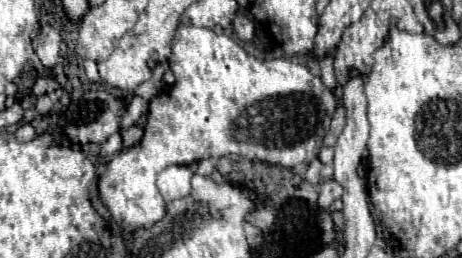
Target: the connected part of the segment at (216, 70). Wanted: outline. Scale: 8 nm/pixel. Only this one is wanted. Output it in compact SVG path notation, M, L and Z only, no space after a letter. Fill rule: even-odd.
M182 24L172 42L170 70L174 72L176 82L166 96L162 92L150 100L142 140L114 156L106 166L106 172L98 178L98 196L122 230L136 232L140 228L152 228L166 216L166 202L156 188L156 176L172 164L190 166L204 158L224 156L232 162L242 158L254 162L262 160L304 174L308 164L316 160L322 148L322 138L330 128L336 110L336 98L306 66L286 58L258 60L226 34Z

